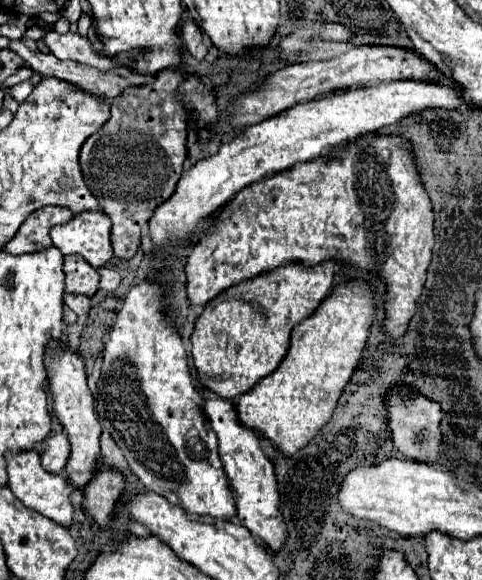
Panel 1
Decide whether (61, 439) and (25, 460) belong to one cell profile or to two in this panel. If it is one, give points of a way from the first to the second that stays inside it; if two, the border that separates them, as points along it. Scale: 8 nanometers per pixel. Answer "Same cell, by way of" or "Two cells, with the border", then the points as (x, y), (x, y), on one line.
Two cells, with the border (36, 449), (37, 452), (40, 454), (42, 467), (46, 471), (48, 471), (48, 473), (53, 473), (54, 475), (60, 474)

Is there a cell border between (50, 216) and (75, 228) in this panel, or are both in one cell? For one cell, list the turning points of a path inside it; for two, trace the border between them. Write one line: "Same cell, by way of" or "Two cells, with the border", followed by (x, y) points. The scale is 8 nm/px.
Two cells, with the border (53, 244), (50, 237), (51, 228), (58, 226), (59, 224), (67, 223), (75, 214)

